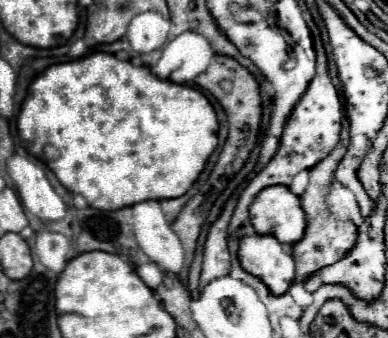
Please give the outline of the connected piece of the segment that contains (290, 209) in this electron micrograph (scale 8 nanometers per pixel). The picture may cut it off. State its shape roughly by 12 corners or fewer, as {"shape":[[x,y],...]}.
{"shape":[[268,186],[250,206],[256,234],[294,246],[306,230],[300,198]]}

